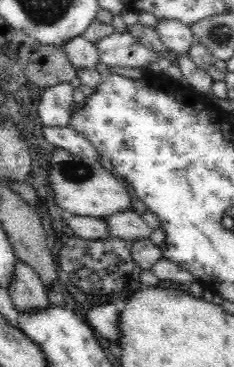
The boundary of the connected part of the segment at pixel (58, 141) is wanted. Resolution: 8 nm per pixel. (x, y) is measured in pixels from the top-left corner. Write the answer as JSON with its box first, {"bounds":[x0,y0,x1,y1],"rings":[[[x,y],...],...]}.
{"bounds":[42,127,102,161],"rings":[[[44,127],[42,133],[44,133],[44,139],[58,149],[66,149],[74,155],[88,157],[94,161],[102,161],[102,155],[98,153],[98,149],[72,127]]]}

